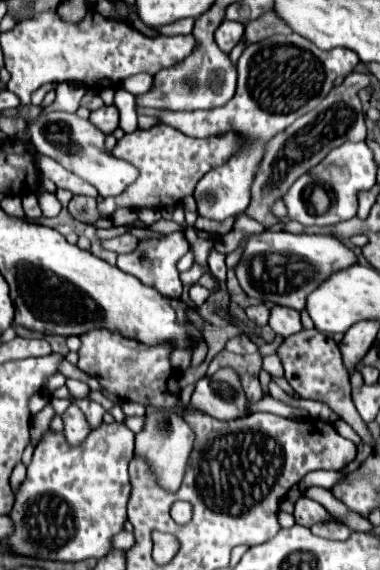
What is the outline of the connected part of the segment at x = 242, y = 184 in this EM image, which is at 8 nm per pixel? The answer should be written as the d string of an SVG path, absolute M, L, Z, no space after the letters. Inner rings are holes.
M292 32L288 36L282 34L274 34L262 42L250 44L244 54L238 58L238 88L236 94L232 98L232 102L228 102L228 106L222 106L220 110L198 110L198 112L186 112L186 114L176 114L176 112L160 112L160 110L152 110L152 108L137 107L138 115L156 116L160 118L160 122L180 130L186 136L192 138L210 138L210 136L224 136L228 132L234 132L240 138L240 146L238 150L228 158L226 164L210 170L198 184L194 190L194 200L198 204L198 214L202 218L208 220L216 220L216 222L224 222L226 218L232 218L240 212L244 212L250 204L250 188L252 188L252 180L256 178L256 172L262 164L262 158L266 154L266 146L268 142L282 130L286 130L294 120L298 120L300 116L304 116L306 112L314 110L326 96L328 92L334 88L334 80L336 78L346 78L358 64L358 56L352 50L346 48L334 48L334 50L320 50L316 48L308 38Z

